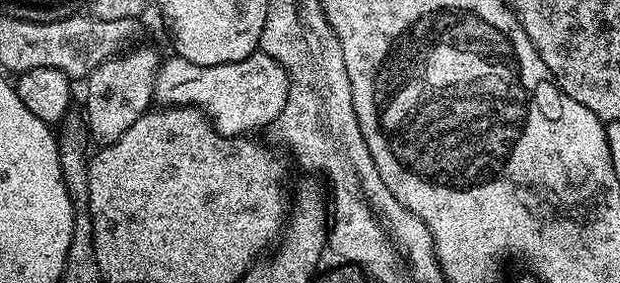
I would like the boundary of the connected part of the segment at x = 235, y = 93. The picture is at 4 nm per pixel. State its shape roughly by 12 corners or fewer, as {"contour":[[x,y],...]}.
{"contour":[[256,50],[199,65],[166,57],[154,101],[194,106],[221,135],[270,127],[286,70]]}

